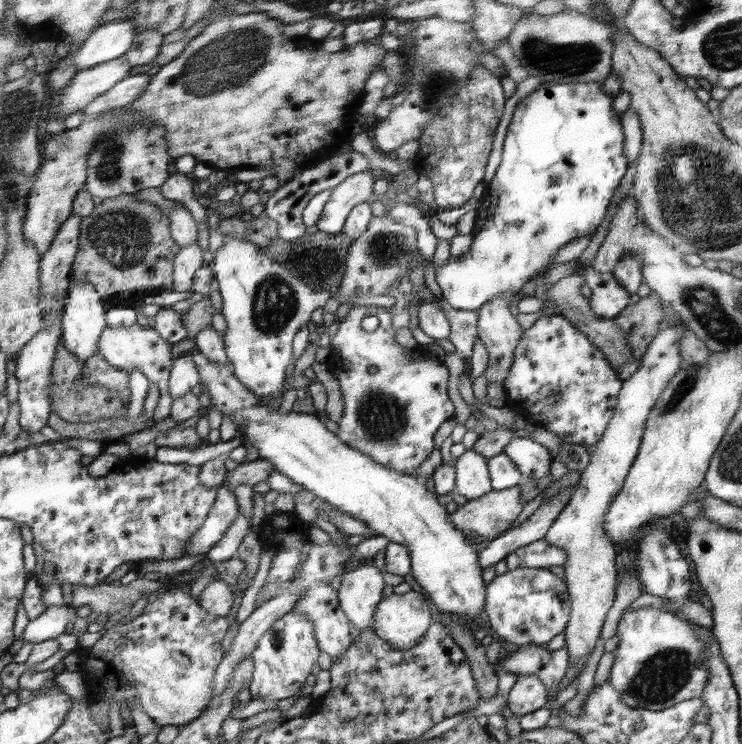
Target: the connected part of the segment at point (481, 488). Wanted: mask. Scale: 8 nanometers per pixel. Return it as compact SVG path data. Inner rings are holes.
M475 450L465 451L460 457L455 458L453 465L455 466L454 493L462 494L467 500L474 500L493 489L487 459Z

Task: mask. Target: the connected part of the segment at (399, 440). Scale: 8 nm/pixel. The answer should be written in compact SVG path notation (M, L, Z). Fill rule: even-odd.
M377 305L355 306L351 311L348 310L335 336L330 339L330 356L326 360L326 366L338 379L343 400L343 413L335 432L339 439L362 454L367 454L374 462L380 463L380 466L398 470L402 474L414 474L434 450L434 434L446 420L452 418L454 406L448 398L448 368L435 356L428 358L419 347L413 351L403 348L394 339L393 314L392 310ZM366 316L379 318L375 331L362 329L360 324ZM415 351L420 351L423 355L414 354L410 358L408 353ZM372 366L376 368L376 372L370 372Z

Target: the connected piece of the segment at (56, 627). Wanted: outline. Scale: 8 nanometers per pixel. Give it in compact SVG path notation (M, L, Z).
M50 606L44 614L28 622L22 637L26 643L32 642L32 644L56 639L64 634L76 616L77 610L73 607Z

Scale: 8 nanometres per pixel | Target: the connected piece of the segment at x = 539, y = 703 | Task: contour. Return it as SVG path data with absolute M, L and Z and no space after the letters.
M537 674L518 675L507 705L519 717L544 709L548 702L547 687Z

